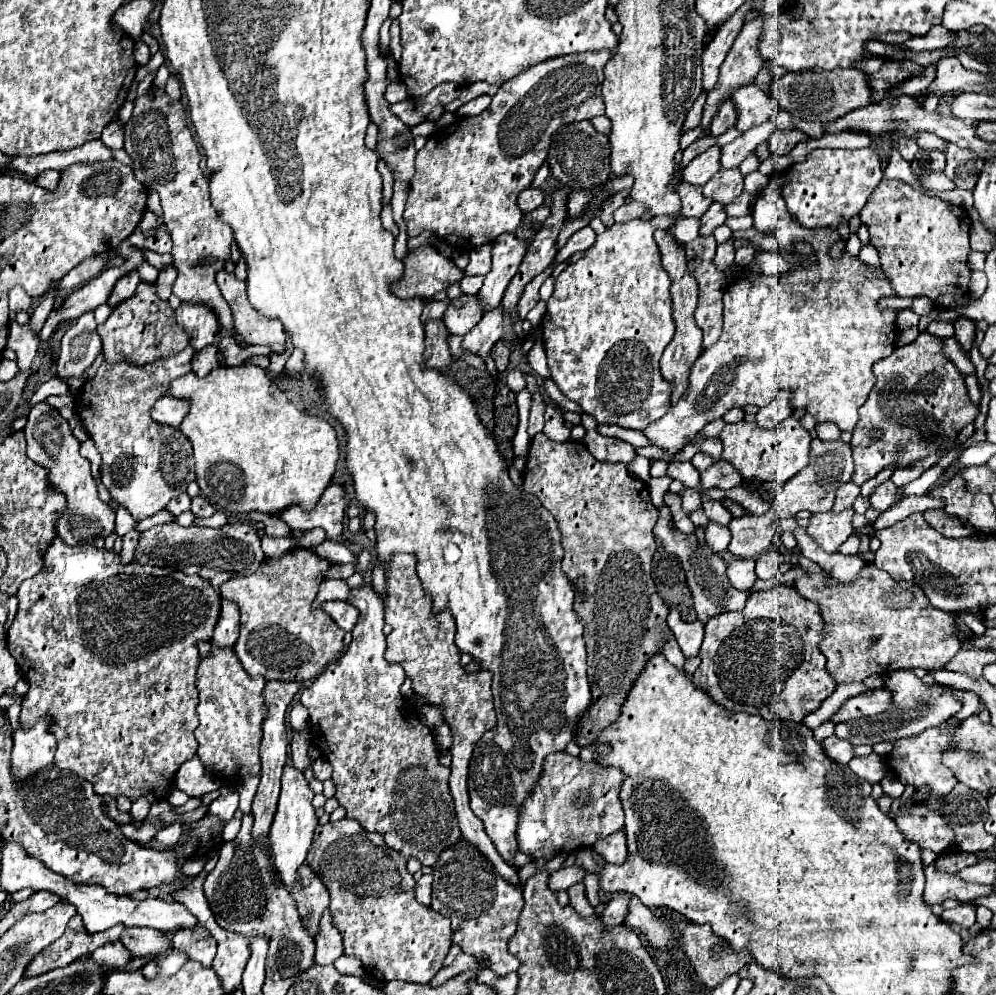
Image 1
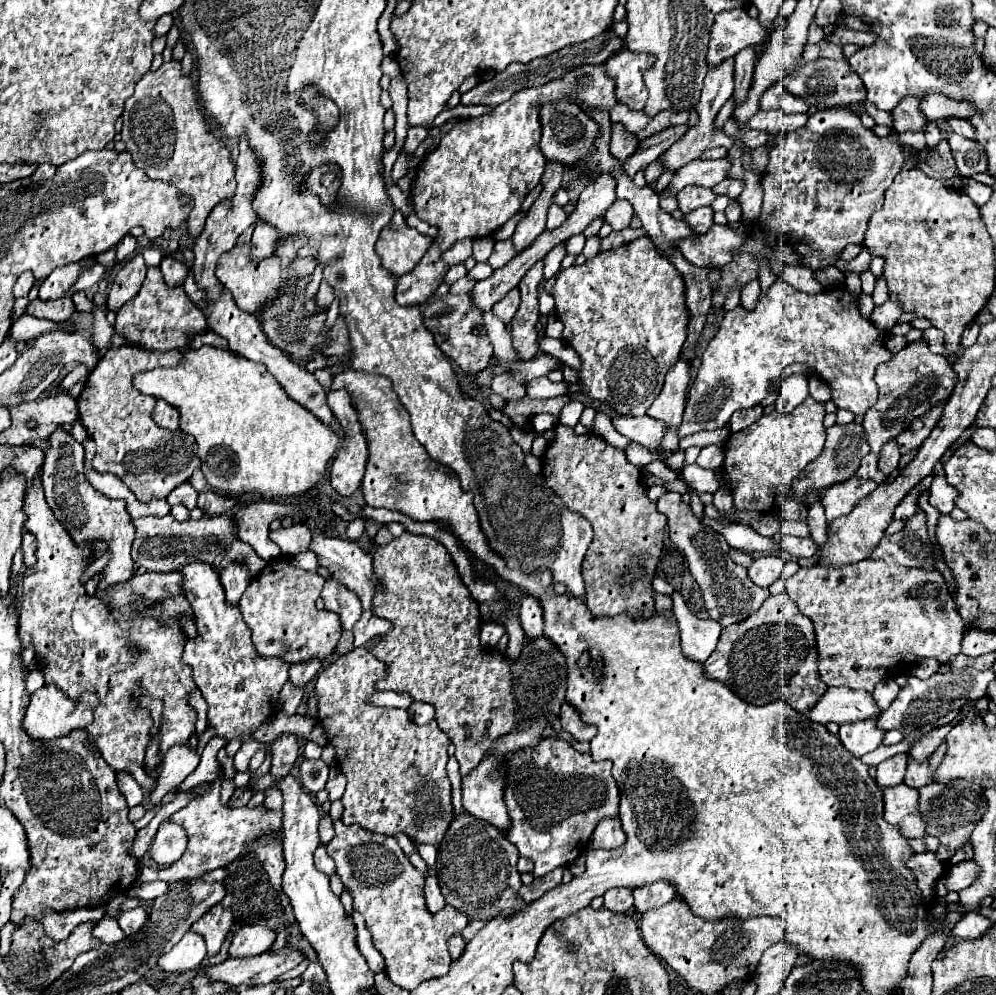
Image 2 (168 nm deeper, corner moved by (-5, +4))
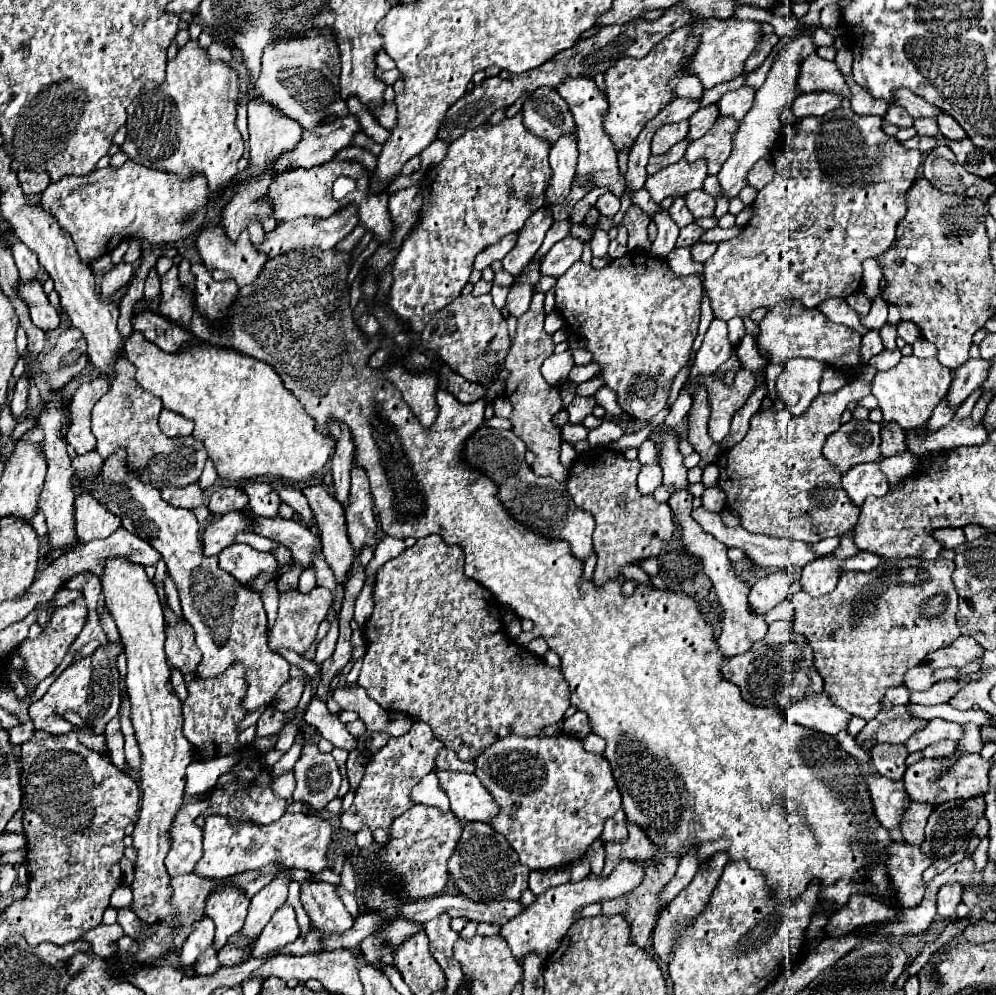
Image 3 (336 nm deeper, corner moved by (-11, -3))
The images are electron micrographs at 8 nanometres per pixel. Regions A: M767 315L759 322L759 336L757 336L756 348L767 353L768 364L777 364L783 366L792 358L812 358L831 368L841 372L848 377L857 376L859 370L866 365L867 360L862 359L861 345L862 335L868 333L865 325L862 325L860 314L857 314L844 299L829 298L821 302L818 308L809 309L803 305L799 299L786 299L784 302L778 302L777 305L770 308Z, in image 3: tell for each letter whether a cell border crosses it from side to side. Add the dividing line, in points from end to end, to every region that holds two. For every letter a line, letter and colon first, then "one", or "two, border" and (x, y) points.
A: two, border (817, 309), (828, 319), (844, 323), (862, 334)

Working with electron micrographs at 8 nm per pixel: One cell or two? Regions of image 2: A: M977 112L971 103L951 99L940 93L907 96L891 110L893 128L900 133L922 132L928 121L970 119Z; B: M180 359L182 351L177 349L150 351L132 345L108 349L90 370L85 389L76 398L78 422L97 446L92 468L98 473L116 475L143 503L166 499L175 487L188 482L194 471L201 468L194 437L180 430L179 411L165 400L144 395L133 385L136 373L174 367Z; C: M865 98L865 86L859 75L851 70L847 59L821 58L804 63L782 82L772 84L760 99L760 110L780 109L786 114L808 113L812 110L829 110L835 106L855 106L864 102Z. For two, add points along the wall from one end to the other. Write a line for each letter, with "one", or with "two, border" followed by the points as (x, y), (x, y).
A: two, border (923, 95), (918, 101), (918, 110), (928, 120)
B: two, border (158, 399), (152, 409), (151, 417), (162, 428), (179, 430)
C: two, border (782, 81), (782, 84), (796, 97), (800, 98), (811, 110)

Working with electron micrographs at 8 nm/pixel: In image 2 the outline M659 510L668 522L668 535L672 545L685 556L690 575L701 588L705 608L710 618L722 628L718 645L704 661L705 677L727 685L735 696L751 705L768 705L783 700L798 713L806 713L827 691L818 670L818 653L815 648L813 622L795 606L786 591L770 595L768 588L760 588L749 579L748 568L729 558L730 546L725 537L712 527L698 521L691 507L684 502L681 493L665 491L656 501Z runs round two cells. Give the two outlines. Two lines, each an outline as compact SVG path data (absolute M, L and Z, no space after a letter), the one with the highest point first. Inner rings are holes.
M665 491L656 501L659 510L668 522L668 535L672 545L685 556L690 575L701 588L705 608L710 618L721 628L742 623L761 608L769 597L768 588L760 588L749 579L748 568L729 558L730 546L725 537L712 527L698 521L691 507L684 502L681 493Z
M786 591L777 595L769 594L761 608L751 614L748 619L722 628L716 649L702 664L705 677L727 685L735 696L751 705L768 705L768 703L783 700L795 711L804 714L811 706L819 702L819 698L828 689L819 676L813 622L799 611Z

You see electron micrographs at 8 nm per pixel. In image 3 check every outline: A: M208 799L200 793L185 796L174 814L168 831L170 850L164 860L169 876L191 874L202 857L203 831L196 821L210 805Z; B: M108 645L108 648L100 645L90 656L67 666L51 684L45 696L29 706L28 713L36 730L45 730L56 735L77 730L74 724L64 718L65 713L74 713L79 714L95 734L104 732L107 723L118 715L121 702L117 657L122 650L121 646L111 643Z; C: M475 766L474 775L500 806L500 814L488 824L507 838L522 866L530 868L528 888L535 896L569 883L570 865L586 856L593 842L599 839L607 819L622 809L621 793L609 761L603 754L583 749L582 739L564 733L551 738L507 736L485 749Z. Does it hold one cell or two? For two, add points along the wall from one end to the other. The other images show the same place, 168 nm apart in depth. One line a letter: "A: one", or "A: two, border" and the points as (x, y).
A: one
B: one
C: two, border (569, 867), (549, 869), (530, 870)

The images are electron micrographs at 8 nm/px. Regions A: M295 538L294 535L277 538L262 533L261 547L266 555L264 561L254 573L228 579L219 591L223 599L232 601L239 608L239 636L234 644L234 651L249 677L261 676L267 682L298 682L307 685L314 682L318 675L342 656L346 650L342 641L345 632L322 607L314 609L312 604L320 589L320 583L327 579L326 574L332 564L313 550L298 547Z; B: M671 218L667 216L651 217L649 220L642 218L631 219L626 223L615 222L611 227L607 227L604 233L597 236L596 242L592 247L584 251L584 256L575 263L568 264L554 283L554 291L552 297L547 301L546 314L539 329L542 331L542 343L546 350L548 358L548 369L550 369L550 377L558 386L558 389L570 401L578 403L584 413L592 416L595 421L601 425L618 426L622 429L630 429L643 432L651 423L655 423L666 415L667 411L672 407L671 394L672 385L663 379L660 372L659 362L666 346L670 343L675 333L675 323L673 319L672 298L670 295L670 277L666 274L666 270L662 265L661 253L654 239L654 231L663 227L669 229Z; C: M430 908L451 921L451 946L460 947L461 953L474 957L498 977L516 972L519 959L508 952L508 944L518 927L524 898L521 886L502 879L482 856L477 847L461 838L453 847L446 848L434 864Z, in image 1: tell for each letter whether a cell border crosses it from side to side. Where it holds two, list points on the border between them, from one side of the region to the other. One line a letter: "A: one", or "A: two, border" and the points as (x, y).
A: two, border (297, 546), (290, 548), (280, 556), (266, 558)
B: one
C: one

